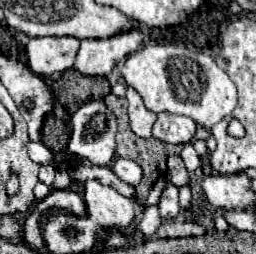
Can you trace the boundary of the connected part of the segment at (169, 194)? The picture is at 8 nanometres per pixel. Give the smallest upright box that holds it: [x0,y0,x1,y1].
[159,185,179,221]

